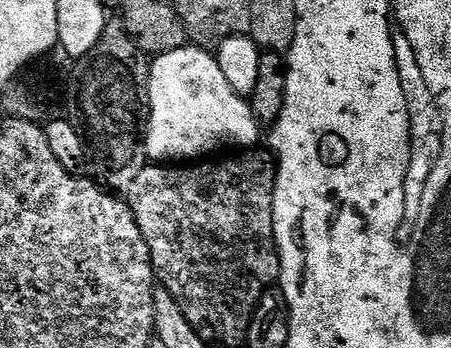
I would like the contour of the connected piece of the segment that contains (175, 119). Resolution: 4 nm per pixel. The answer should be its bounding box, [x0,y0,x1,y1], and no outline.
[145,44,263,164]

